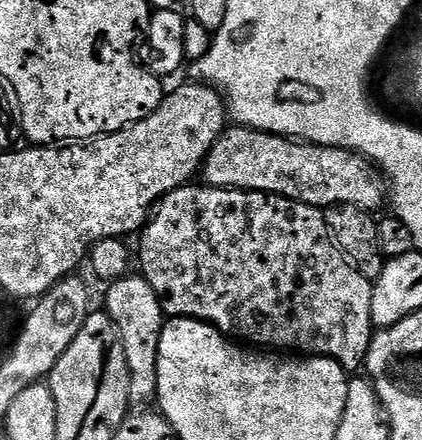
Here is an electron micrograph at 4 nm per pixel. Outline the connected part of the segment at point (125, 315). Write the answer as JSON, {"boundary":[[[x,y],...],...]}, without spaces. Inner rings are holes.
{"boundary":[[[128,273],[123,279],[110,284],[106,290],[105,310],[119,331],[121,345],[125,349],[125,362],[129,364],[129,393],[132,404],[150,404],[147,402],[156,398],[157,349],[161,345],[165,322],[163,306],[157,293],[153,293],[153,285],[149,285],[149,281],[139,273]]]}

